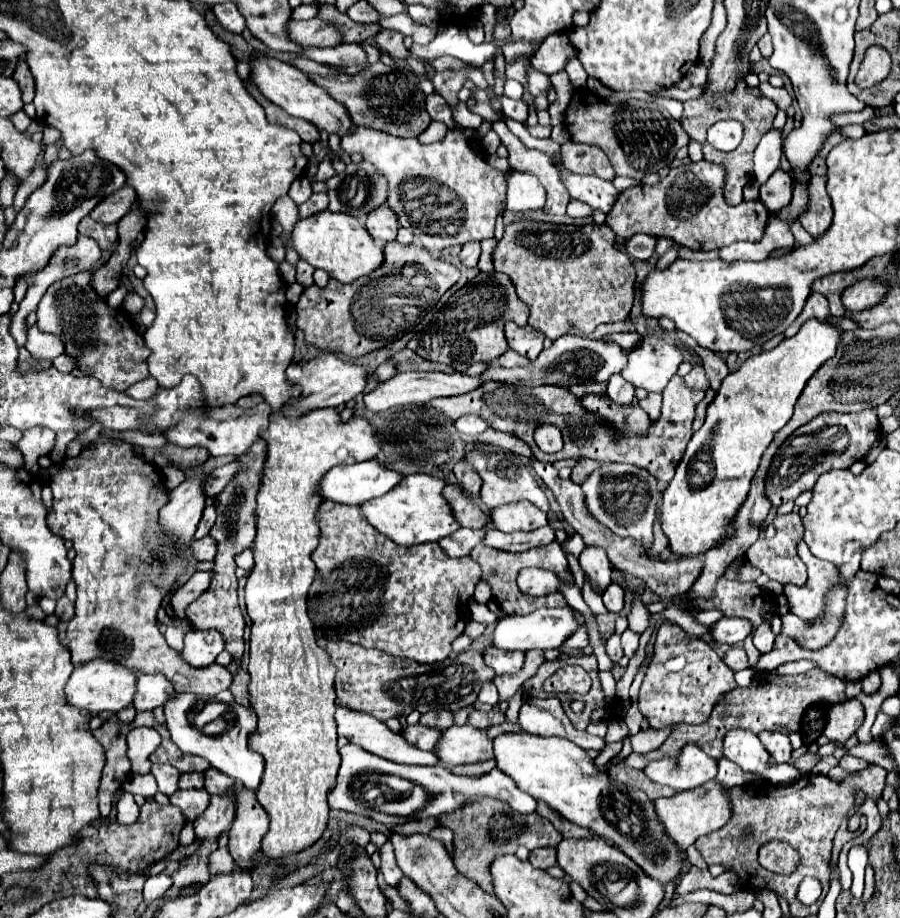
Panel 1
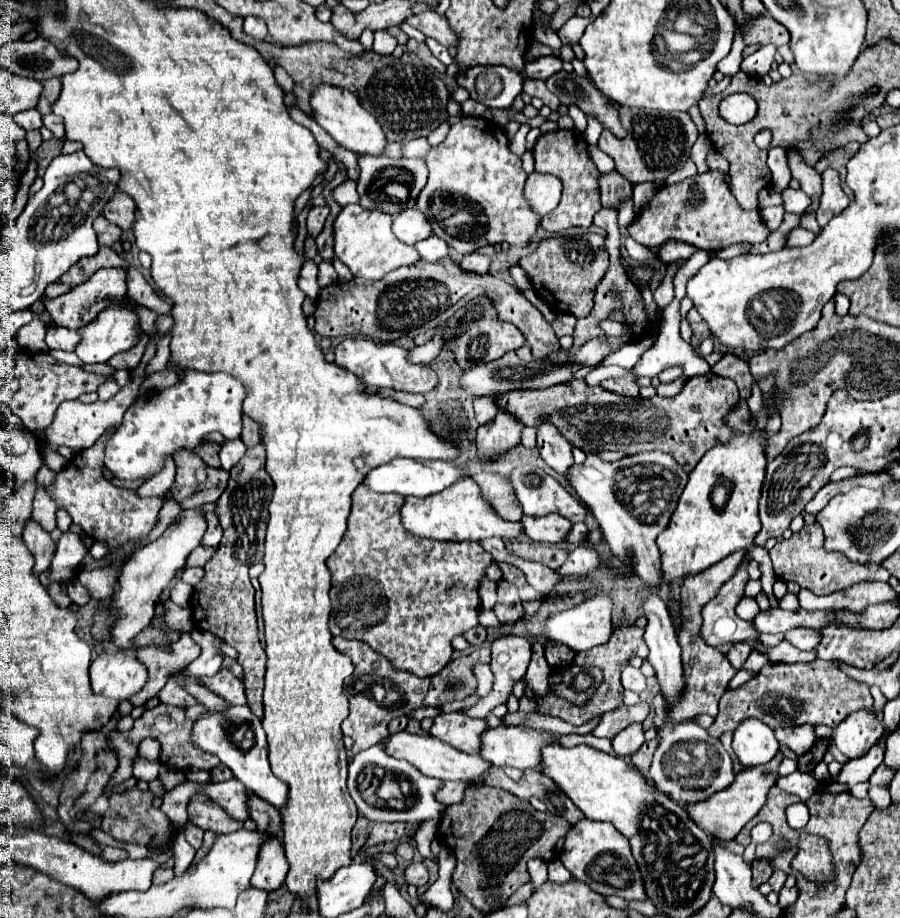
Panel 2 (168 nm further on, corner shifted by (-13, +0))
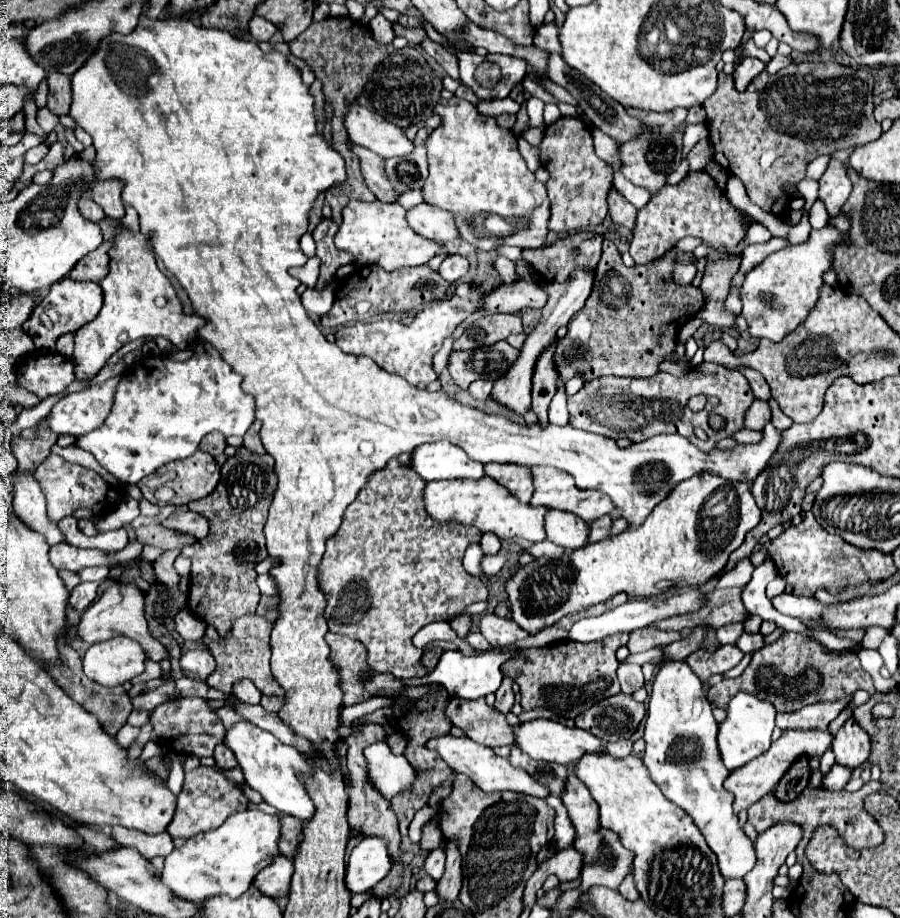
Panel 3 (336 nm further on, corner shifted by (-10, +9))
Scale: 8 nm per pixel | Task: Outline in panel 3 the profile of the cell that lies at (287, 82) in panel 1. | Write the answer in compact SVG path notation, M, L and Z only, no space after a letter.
M358 104L346 114L346 130L354 144L368 148L382 158L406 156L414 150L414 144L406 138L400 126L394 126L380 114Z

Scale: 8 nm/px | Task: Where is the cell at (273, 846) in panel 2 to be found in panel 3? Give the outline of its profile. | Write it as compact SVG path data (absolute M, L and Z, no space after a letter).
M278 856L270 866L266 866L254 880L256 888L270 896L270 898L282 898L290 892L290 878L294 874L294 866L286 856Z

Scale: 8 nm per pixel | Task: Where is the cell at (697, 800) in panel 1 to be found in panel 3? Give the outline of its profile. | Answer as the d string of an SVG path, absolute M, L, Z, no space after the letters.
M784 730L782 736L772 742L770 750L758 758L754 758L754 762L748 762L746 766L734 770L724 786L736 796L734 800L734 812L740 812L748 806L752 806L754 802L758 802L760 798L764 798L768 792L774 790L774 786L780 782L780 778L786 774L786 770L800 758L800 756L822 756L830 744L832 744L834 736L830 734L830 730Z

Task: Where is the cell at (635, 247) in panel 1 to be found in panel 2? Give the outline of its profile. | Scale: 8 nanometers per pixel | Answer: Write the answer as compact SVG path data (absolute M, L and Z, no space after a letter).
M665 241L661 243L661 247L657 249L657 257L659 259L669 259L671 261L677 261L677 259L687 259L695 253L695 247L687 245L687 243L681 243L681 241Z

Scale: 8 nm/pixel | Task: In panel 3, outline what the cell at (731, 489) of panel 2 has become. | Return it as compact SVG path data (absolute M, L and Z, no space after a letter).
M700 474L674 486L668 498L656 506L636 530L610 536L606 540L588 544L580 550L564 552L558 558L536 558L530 566L518 564L516 572L506 580L506 594L512 610L512 620L530 634L556 624L556 620L582 612L588 606L606 602L612 596L624 592L630 598L648 598L666 592L674 586L702 586L716 578L728 564L730 554L744 542L748 530L760 522L760 510L750 494L750 484L730 482L712 474Z

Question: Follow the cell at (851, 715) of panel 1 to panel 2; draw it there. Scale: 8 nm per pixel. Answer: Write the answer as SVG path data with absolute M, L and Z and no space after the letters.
M861 709L853 711L841 721L841 725L837 725L833 733L833 743L845 757L857 759L863 757L877 743L881 735L883 725L875 717L875 713Z

